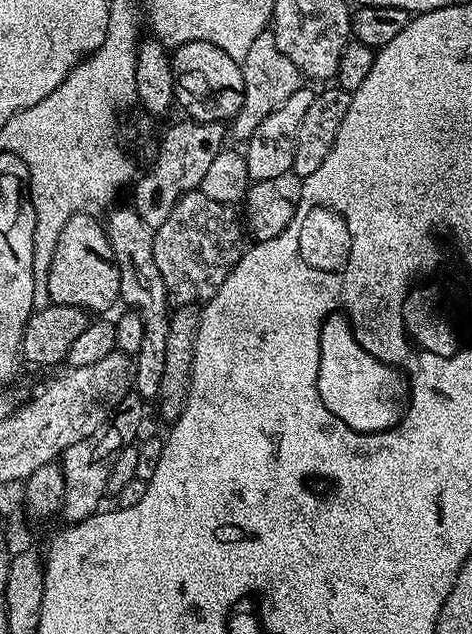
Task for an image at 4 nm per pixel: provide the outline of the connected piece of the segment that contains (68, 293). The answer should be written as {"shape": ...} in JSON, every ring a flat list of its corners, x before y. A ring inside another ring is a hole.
{"shape":[[78,214,61,228,47,273,47,291,57,306,76,306,88,312,107,310,120,301,119,269,104,223,93,214]]}

